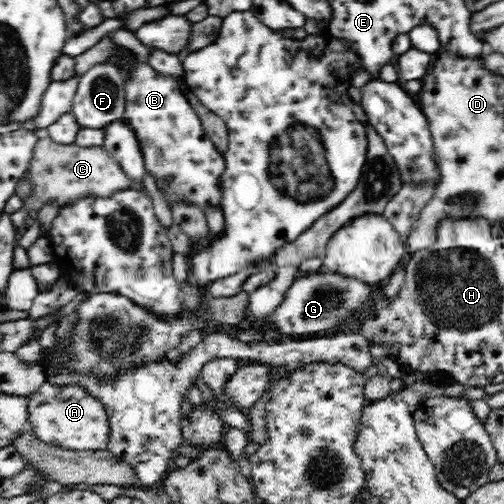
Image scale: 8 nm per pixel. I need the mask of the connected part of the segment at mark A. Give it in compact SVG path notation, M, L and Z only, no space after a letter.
M48 380L27 398L28 425L48 444L66 450L101 451L109 445L110 424L102 403L82 387L56 386Z

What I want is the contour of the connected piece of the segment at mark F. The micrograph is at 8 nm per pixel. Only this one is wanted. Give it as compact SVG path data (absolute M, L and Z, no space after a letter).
M112 63L96 64L81 75L71 110L81 128L103 129L110 122L122 119L127 101L126 83L118 66Z

